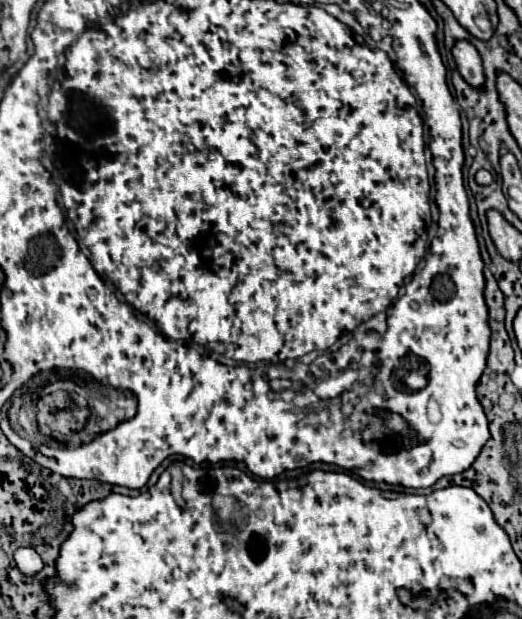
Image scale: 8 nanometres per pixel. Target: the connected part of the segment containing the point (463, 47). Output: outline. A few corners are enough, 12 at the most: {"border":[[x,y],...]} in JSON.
{"border":[[457,41],[451,53],[463,79],[481,87],[481,57],[469,41]]}

